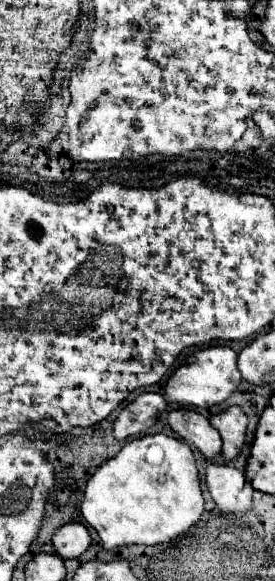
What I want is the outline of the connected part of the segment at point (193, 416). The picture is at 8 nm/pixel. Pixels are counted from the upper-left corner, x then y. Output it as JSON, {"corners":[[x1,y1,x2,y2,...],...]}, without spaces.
{"corners":[[174,409,168,415,168,425,174,433,178,433,186,443,194,445,206,459,220,455,222,439,218,431,210,425,210,421,196,411]]}

